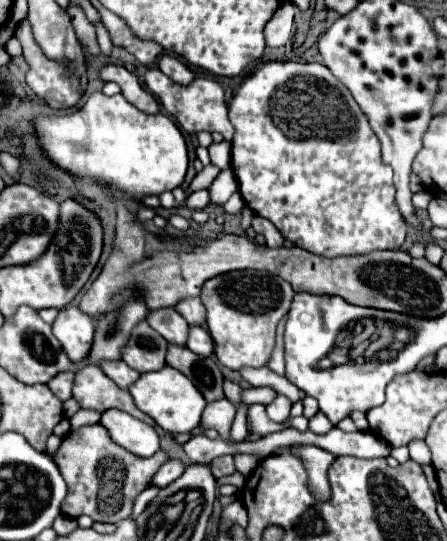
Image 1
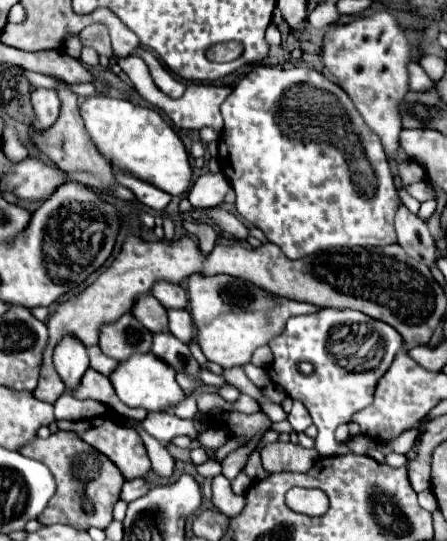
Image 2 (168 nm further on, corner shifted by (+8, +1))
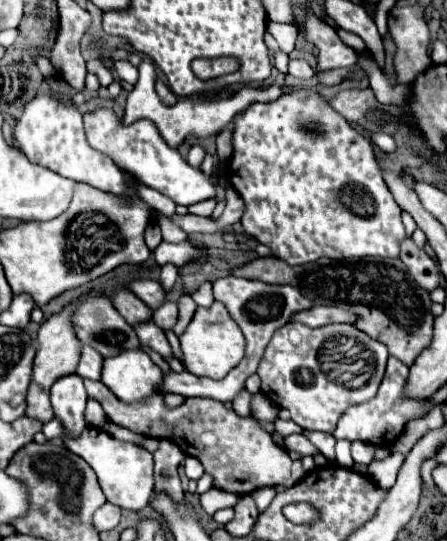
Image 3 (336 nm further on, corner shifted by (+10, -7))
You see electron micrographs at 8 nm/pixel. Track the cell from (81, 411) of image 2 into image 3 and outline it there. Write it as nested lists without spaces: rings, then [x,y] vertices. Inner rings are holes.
[[[51,419],[49,423],[43,425],[43,433],[47,439],[53,439],[53,437],[61,437],[65,433],[65,427],[59,419]]]

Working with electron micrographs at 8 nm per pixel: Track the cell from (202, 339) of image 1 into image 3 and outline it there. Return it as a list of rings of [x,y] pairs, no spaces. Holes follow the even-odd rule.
[[[165,301],[159,309],[153,311],[153,323],[157,327],[161,327],[163,331],[169,331],[175,327],[177,323],[177,303],[171,303],[171,301]]]

